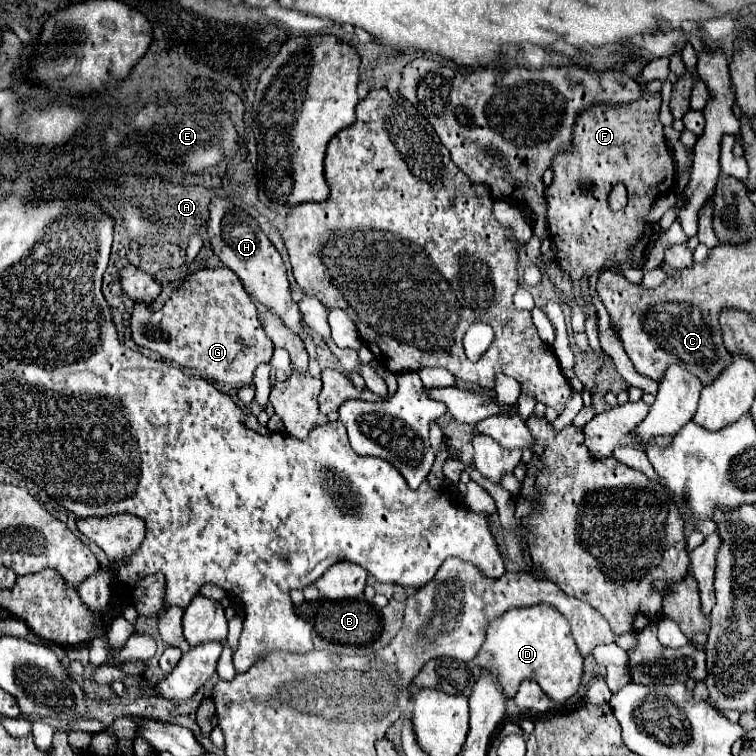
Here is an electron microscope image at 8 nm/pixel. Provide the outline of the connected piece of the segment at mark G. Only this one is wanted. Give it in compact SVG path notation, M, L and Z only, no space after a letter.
M229 268L193 272L189 280L173 290L161 310L151 310L151 304L135 302L129 328L139 348L157 352L183 368L205 374L211 382L229 384L231 388L251 384L255 368L273 356L273 342L261 328L257 306Z

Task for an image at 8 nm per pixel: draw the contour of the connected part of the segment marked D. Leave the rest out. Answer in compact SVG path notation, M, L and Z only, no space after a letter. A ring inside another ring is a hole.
M549 604L513 608L497 616L487 626L485 642L473 658L473 664L491 672L507 698L517 694L523 680L535 680L555 704L571 698L579 690L583 676L583 656L575 646L571 628L563 614Z

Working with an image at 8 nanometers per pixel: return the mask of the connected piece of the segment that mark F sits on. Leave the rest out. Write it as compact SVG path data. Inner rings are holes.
M645 84L641 86L643 86L641 98L629 104L591 104L585 110L581 110L573 126L571 146L555 154L551 164L555 178L553 178L553 184L545 190L547 208L549 208L547 210L549 234L557 244L557 264L565 272L569 272L569 276L573 278L575 298L581 308L585 308L585 302L579 290L581 276L595 274L605 260L615 260L619 268L629 268L629 262L627 262L629 248L637 242L637 238L643 236L643 230L645 230L645 224L641 224L641 218L649 212L655 198L675 188L675 166L665 144L663 124L659 122L661 94L651 94L649 90L645 90ZM619 182L627 186L629 202L623 212L609 212L607 194Z

